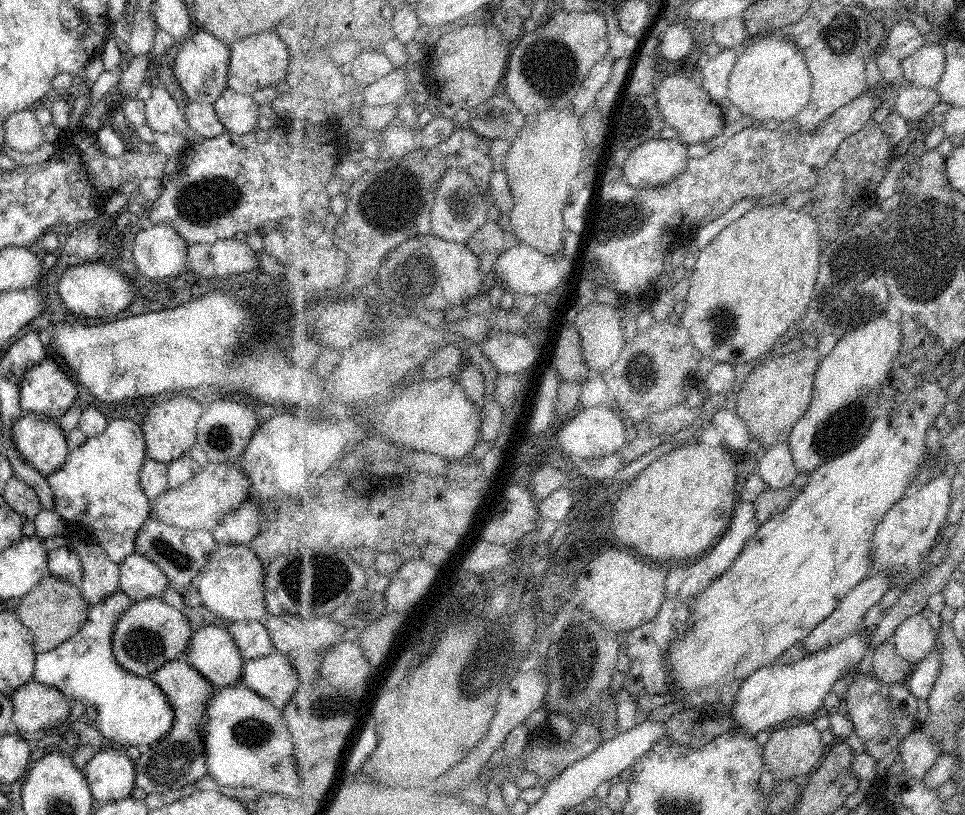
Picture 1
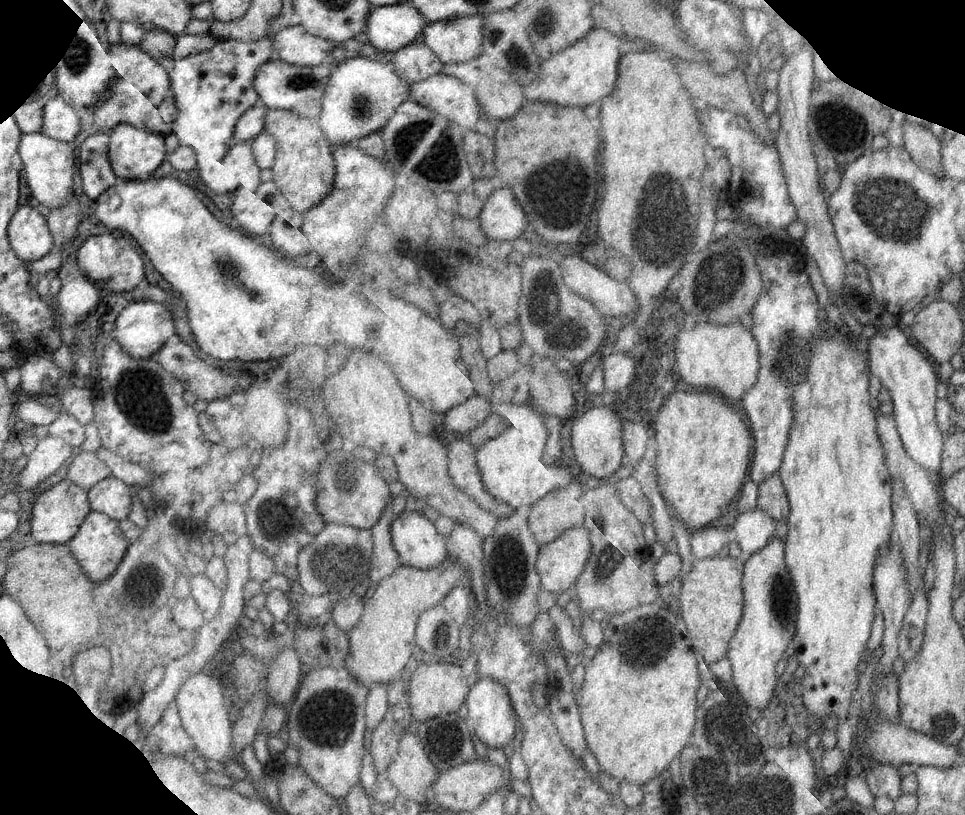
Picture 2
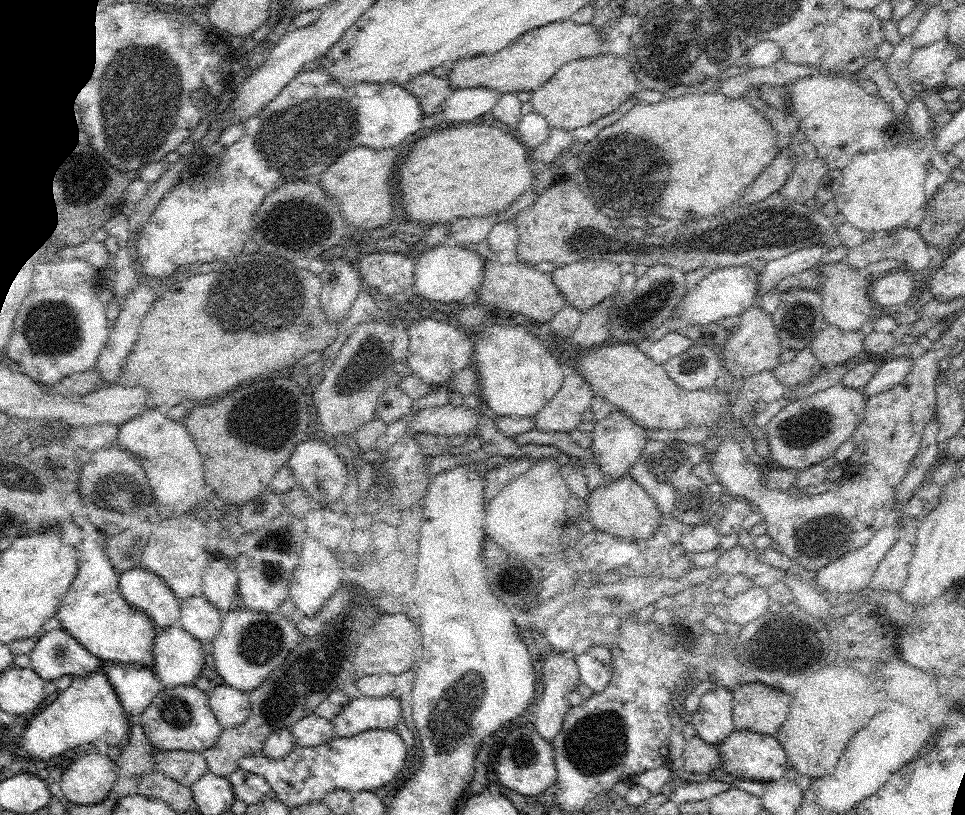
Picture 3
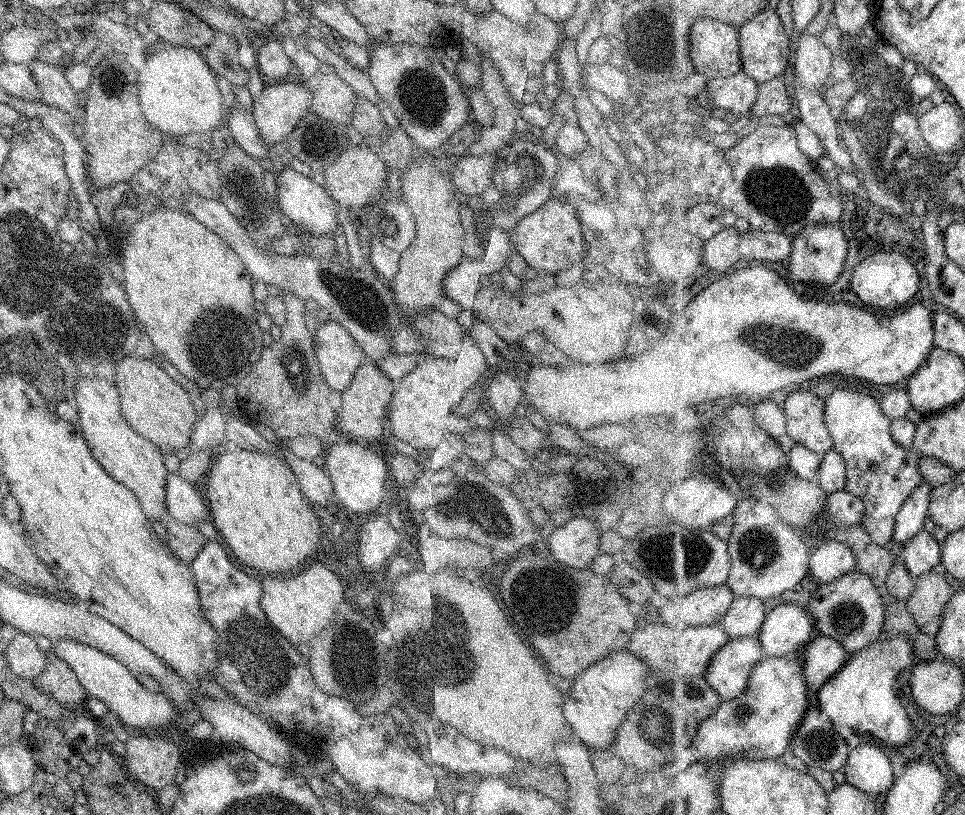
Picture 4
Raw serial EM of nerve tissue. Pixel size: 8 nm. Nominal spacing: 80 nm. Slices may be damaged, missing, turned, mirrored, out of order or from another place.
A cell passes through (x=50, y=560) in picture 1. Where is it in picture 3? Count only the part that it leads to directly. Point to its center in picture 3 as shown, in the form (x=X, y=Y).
(x=212, y=796)

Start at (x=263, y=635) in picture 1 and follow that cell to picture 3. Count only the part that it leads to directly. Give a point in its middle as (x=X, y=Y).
(x=199, y=620)

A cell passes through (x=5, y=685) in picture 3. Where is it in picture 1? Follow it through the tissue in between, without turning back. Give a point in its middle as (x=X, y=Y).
(x=109, y=775)

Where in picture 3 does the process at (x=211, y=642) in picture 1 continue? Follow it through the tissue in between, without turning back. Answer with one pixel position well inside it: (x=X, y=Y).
(x=176, y=659)

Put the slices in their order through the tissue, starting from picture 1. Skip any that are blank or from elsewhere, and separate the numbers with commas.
1, 2, 4, 3

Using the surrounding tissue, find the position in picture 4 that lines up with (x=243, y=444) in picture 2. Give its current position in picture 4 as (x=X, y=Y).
(x=665, y=215)

